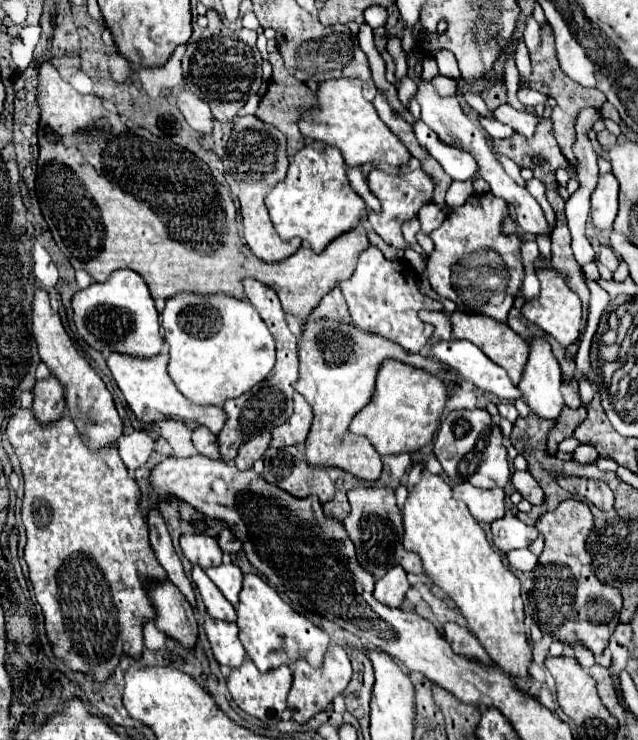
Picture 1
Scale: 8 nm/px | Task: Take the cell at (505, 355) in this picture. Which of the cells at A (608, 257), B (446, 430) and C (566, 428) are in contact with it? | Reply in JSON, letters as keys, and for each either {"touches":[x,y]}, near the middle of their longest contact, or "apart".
{"A":"apart","B":"apart","C":"apart"}

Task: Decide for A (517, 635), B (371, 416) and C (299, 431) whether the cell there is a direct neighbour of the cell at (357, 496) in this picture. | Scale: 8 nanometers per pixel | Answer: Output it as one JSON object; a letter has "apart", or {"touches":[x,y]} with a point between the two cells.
{"A":{"touches":[408,549]},"B":"apart","C":"apart"}

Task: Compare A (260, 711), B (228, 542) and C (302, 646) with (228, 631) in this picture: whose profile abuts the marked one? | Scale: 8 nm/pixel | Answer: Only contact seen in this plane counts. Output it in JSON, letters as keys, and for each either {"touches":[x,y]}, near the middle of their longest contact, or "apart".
{"A":{"touches":[241,664]},"B":"apart","C":{"touches":[240,640]}}

